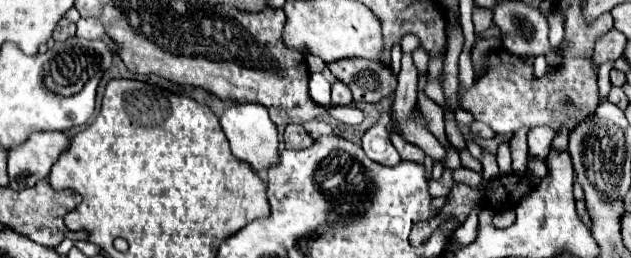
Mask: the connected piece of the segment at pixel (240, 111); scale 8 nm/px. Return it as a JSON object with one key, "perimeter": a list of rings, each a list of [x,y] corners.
{"perimeter":[[[239,103],[233,105],[233,109],[225,109],[223,115],[219,117],[221,129],[225,133],[225,137],[231,143],[231,151],[235,157],[239,157],[241,161],[247,161],[255,171],[261,171],[265,167],[269,167],[273,161],[277,161],[277,127],[275,123],[269,119],[269,113],[263,105],[257,103]]]}

